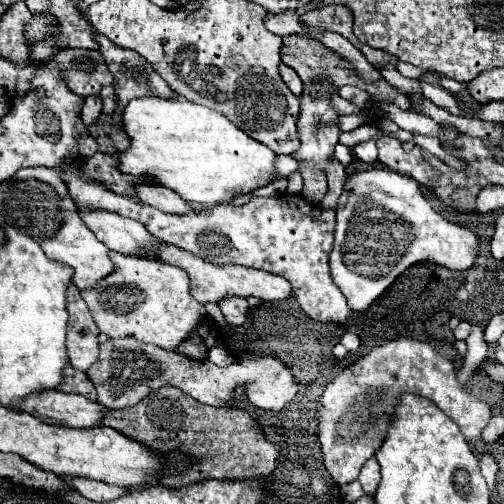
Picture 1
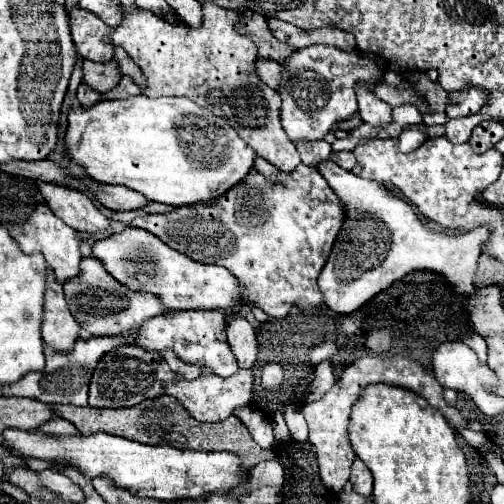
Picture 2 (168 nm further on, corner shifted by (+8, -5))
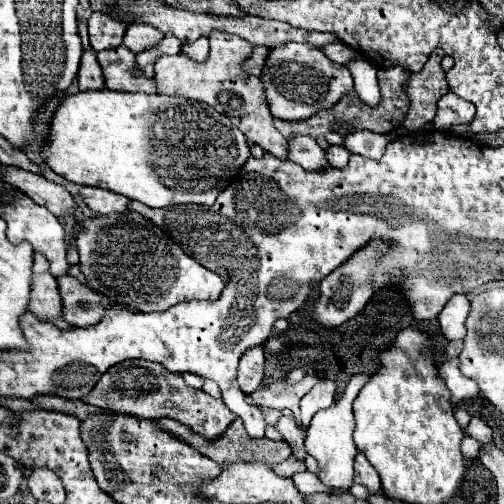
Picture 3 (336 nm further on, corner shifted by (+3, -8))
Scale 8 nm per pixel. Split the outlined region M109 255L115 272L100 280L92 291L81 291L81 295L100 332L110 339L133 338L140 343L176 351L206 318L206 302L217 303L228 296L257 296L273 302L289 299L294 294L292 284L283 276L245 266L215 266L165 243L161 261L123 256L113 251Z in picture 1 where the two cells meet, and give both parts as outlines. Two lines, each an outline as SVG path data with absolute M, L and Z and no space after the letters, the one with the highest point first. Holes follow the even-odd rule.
M163 243L161 256L165 263L178 266L188 272L191 276L192 296L201 301L202 305L206 302L217 303L228 296L257 296L263 301L273 302L289 299L294 294L293 286L288 279L264 270L237 265L215 266L215 264L206 262L195 254L190 254L190 252L181 250L177 246L165 243Z
M113 251L109 255L115 272L100 280L92 291L81 291L100 332L110 339L133 338L140 343L176 351L206 318L205 306L192 296L191 276L183 268L162 260L123 256Z

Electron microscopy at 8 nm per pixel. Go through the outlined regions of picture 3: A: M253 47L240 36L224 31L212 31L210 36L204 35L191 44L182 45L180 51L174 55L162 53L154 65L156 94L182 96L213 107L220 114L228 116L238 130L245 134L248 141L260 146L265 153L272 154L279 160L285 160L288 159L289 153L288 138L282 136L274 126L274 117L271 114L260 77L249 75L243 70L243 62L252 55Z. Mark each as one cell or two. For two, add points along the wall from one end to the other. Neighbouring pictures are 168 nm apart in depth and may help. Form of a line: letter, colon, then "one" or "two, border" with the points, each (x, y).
A: two, border (209, 36), (208, 53), (207, 57), (203, 60), (194, 59), (180, 51)

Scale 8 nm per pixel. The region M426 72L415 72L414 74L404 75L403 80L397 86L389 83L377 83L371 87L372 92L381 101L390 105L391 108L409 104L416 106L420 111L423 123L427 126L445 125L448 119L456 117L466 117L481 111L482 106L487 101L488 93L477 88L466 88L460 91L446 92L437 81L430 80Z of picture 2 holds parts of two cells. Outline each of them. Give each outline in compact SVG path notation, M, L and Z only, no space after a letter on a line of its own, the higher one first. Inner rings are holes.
M426 72L404 75L397 86L389 83L377 83L372 92L391 108L409 104L420 111L423 123L427 126L445 125L448 121L446 105L448 92L437 81L430 80Z
M466 88L460 91L448 92L446 115L450 119L466 117L481 111L487 101L488 93L477 88Z

